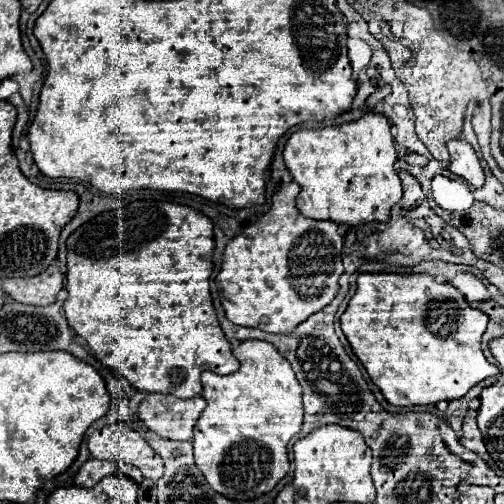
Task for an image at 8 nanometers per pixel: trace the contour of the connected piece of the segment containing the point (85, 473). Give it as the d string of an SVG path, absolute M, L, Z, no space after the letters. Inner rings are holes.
M90 458L90 460L84 462L80 472L76 474L76 484L82 486L82 488L94 488L104 476L114 474L114 472L116 472L114 462L102 462L102 460Z

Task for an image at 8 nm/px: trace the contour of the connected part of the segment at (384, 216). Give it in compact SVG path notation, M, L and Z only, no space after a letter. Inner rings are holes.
M372 112L364 114L360 120L350 124L294 132L284 148L284 164L290 170L294 182L300 184L302 188L296 200L298 212L314 220L330 220L334 224L346 224L346 226L388 222L392 206L402 198L402 184L394 168L396 150L390 134L390 124L382 116L376 116Z

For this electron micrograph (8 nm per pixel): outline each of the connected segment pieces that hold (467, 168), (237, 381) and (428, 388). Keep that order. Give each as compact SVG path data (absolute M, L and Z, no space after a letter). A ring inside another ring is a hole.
M462 138L450 140L448 154L450 154L448 170L454 176L458 176L460 180L464 180L466 184L470 184L474 188L480 188L484 184L484 172L480 168L478 156L466 140L462 140Z
M246 340L238 344L234 356L240 362L238 372L230 376L220 376L210 370L202 372L202 396L208 404L194 428L194 458L212 490L230 500L254 500L274 490L288 474L288 442L302 426L302 388L288 360L268 342Z
M360 274L356 294L342 314L340 324L352 352L392 406L408 408L430 406L440 400L450 402L462 398L472 386L488 376L498 374L498 366L490 364L480 350L480 340L488 324L486 314L470 308L454 286L448 282L440 284L428 274Z

